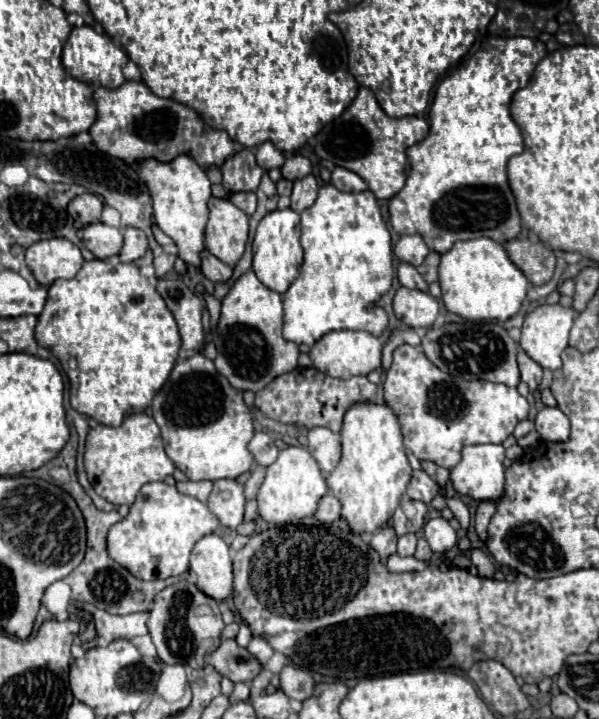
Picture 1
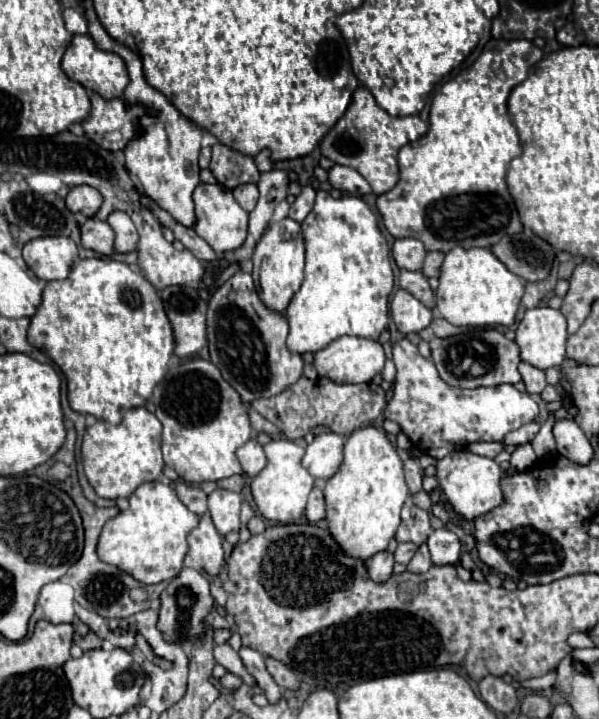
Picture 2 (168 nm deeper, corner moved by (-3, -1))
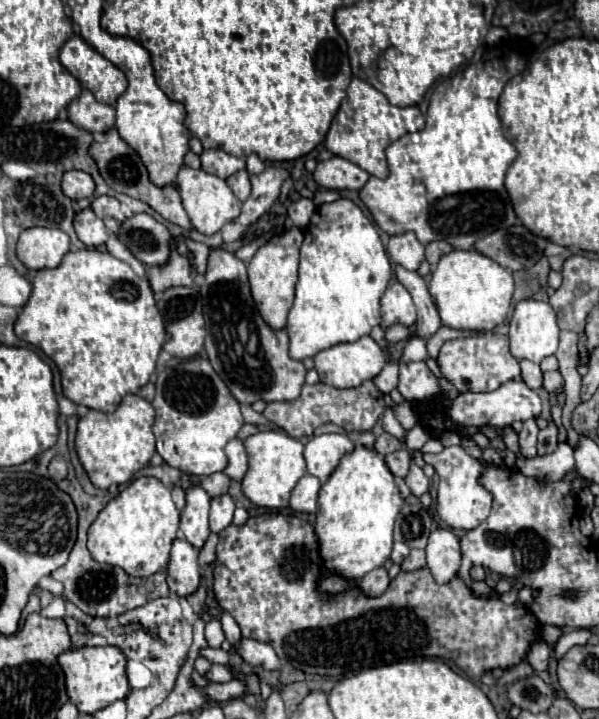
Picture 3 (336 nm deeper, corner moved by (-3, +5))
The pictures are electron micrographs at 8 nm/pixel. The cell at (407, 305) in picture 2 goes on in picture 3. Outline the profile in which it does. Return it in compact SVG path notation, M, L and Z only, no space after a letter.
M399 282L389 286L381 298L381 312L383 312L383 328L389 328L393 324L405 324L413 326L417 322L417 308L411 300L411 294L407 288Z

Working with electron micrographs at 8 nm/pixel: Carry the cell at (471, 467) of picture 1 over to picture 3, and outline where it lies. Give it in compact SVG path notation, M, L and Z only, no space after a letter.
M447 446L441 454L423 454L423 460L431 464L439 476L439 494L437 494L437 512L439 516L457 530L471 530L479 526L491 510L493 496L487 488L483 488L481 478L485 472L485 464L481 458L467 454L461 446Z

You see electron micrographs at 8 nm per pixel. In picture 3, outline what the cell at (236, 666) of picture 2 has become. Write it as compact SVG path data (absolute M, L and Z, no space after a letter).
M205 648L205 650L201 650L201 656L211 660L213 664L227 664L229 662L229 652L225 652L223 648Z

